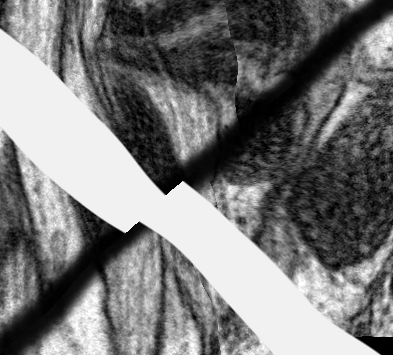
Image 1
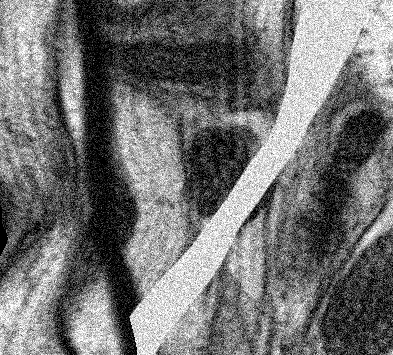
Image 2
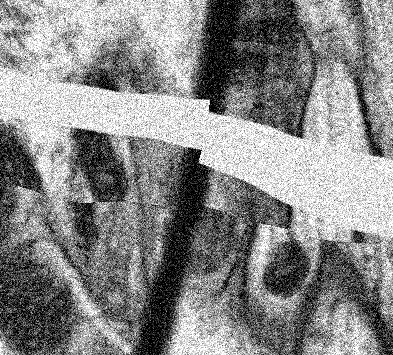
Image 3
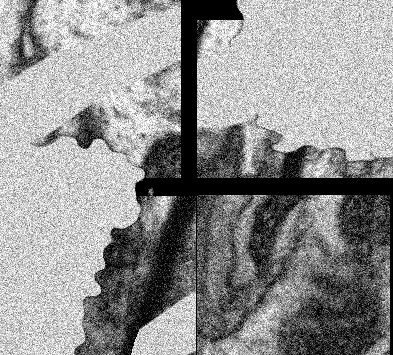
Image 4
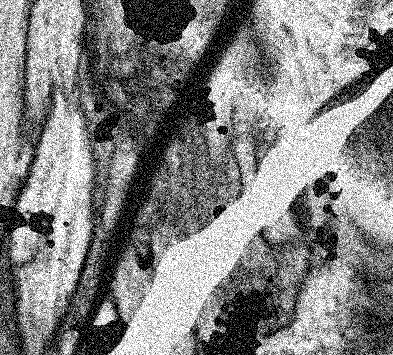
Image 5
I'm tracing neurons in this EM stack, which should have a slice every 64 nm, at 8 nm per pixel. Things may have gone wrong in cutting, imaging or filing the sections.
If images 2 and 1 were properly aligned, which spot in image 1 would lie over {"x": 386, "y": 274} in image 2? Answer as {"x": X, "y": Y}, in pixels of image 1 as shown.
{"x": 365, "y": 164}

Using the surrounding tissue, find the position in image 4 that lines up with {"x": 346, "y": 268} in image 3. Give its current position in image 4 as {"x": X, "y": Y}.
{"x": 211, "y": 141}

